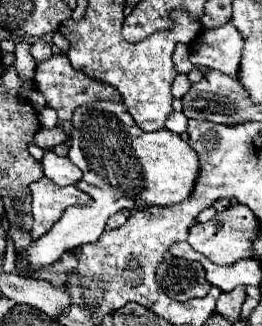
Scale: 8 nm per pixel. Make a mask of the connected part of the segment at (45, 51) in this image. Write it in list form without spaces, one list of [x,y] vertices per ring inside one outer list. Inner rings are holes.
[[[38,40],[32,44],[32,56],[36,60],[48,60],[52,56],[52,46],[46,44],[44,40]]]

